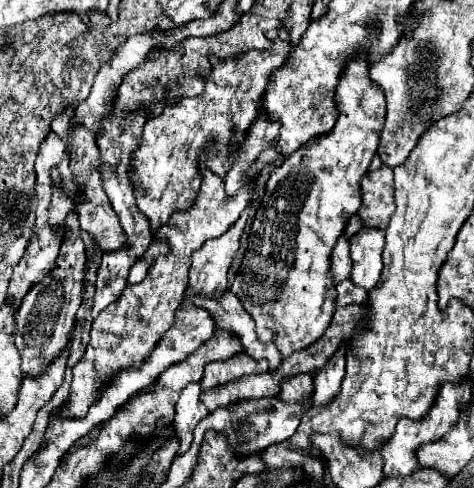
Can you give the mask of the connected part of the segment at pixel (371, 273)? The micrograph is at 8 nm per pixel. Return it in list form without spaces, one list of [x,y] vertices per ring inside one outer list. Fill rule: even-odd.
[[[360,231],[350,239],[352,283],[364,287],[366,291],[370,291],[376,285],[383,270],[384,246],[385,231]]]

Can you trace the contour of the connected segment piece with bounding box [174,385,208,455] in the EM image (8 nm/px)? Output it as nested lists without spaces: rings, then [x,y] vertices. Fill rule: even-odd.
[[[188,385],[184,389],[184,395],[180,395],[180,399],[176,403],[174,425],[176,425],[176,433],[180,435],[180,449],[176,455],[190,449],[196,423],[200,423],[200,419],[204,419],[204,415],[208,415],[208,409],[200,403],[198,397],[200,397],[200,385]]]

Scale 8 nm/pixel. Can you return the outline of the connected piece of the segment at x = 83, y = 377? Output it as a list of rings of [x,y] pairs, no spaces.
[[[270,147],[260,155],[260,159],[250,167],[248,177],[244,177],[244,187],[238,191],[236,197],[226,199],[224,193],[224,181],[218,175],[212,175],[204,163],[200,165],[202,173],[202,187],[200,193],[192,205],[190,211],[186,213],[176,213],[168,221],[166,227],[160,229],[160,239],[164,239],[170,245],[170,253],[156,257],[154,267],[148,271],[148,277],[138,283],[130,285],[124,289],[124,295],[116,299],[116,303],[108,305],[92,323],[92,333],[90,333],[90,343],[84,353],[84,357],[74,365],[72,373],[72,391],[68,397],[68,405],[56,409],[52,415],[72,415],[72,417],[84,417],[88,413],[88,407],[98,399],[98,389],[112,377],[116,371],[122,367],[140,367],[144,359],[150,355],[152,347],[160,341],[160,335],[168,331],[174,323],[174,313],[176,307],[186,291],[188,283],[188,259],[192,257],[192,251],[196,247],[202,247],[204,241],[212,237],[224,235],[228,227],[240,217],[240,213],[246,209],[246,203],[250,199],[252,191],[252,179],[256,173],[260,173],[264,167],[274,163],[276,159],[284,159],[276,147]]]

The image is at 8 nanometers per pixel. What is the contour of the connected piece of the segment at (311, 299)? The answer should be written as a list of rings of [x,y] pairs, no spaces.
[[[356,55],[346,61],[342,69],[338,87],[336,87],[336,111],[338,119],[330,133],[322,137],[310,139],[304,147],[294,151],[290,157],[278,165],[266,183],[266,193],[256,211],[248,247],[242,259],[242,267],[236,273],[236,281],[230,291],[238,295],[242,305],[256,305],[250,309],[250,315],[256,323],[256,335],[260,341],[276,343],[282,359],[288,359],[294,351],[300,351],[312,345],[320,335],[324,335],[332,315],[336,311],[336,291],[332,283],[332,275],[328,275],[328,255],[342,235],[348,219],[360,209],[360,179],[366,175],[368,165],[378,149],[380,131],[384,127],[386,117],[386,101],[384,93],[368,75],[368,59],[366,55]]]

